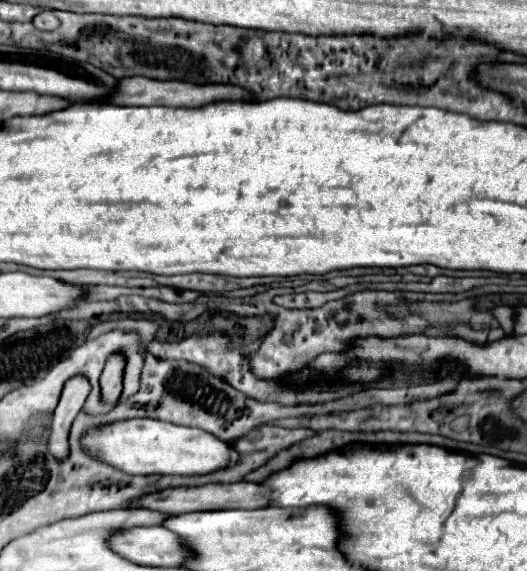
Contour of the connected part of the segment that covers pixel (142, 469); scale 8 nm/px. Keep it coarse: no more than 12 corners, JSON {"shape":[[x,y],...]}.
{"shape":[[132,418],[90,430],[90,456],[126,474],[202,476],[238,462],[228,442]]}

